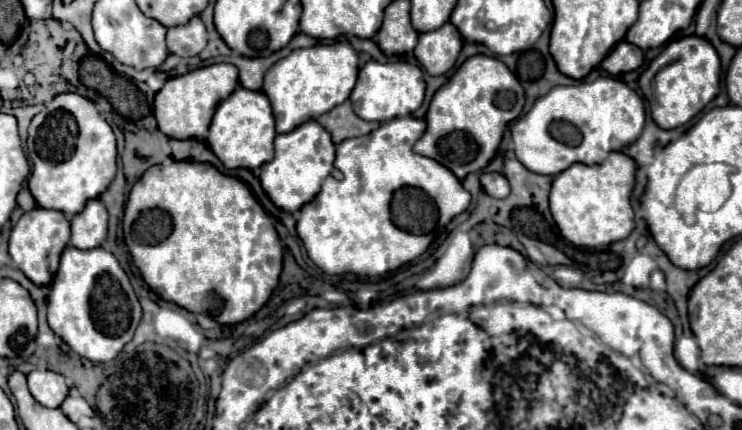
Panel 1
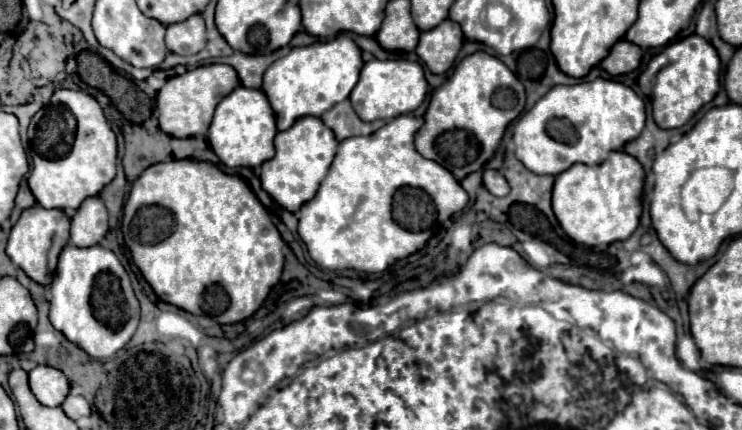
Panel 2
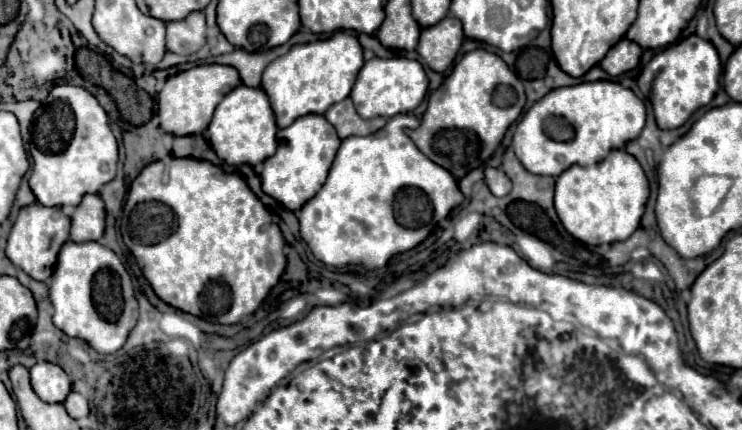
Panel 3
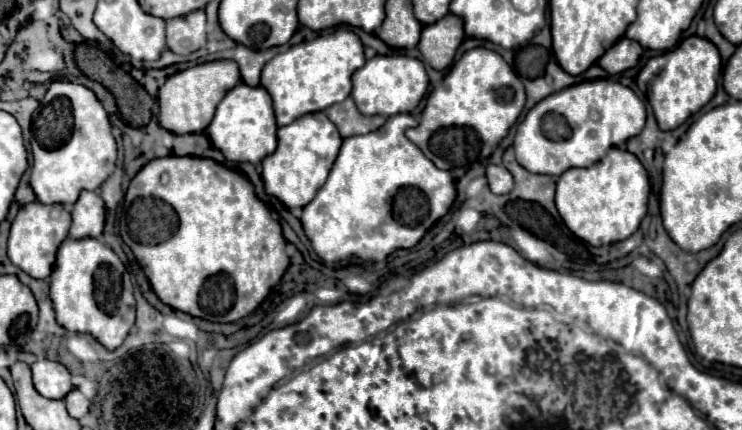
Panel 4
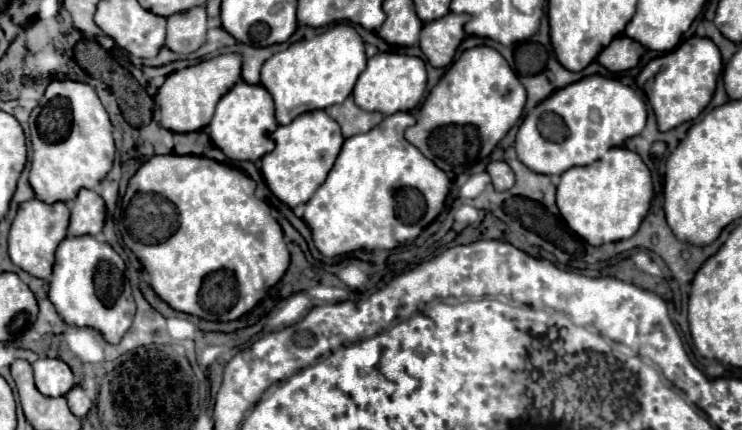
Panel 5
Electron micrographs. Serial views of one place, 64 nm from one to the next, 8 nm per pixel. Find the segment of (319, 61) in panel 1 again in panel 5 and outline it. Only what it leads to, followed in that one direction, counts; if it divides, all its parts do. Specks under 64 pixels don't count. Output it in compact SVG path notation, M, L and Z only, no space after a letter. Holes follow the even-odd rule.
M336 24L312 40L300 40L264 62L260 84L272 94L278 124L290 124L296 116L344 102L366 68L364 40L350 24Z

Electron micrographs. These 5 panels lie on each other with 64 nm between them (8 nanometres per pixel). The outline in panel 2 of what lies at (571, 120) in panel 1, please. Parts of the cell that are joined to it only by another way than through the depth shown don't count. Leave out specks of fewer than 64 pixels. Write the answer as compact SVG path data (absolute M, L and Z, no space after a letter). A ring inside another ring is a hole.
M596 78L576 86L554 86L514 124L516 158L536 174L560 174L572 164L600 164L610 150L622 150L645 127L645 104L620 82Z

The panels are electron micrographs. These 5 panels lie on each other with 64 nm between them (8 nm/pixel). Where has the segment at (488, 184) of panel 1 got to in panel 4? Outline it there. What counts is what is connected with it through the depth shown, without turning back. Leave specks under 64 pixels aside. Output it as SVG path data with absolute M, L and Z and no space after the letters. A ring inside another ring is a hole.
M488 164L486 166L486 178L488 178L488 184L490 184L490 190L494 194L508 194L514 186L514 180L512 180L512 174L500 164Z

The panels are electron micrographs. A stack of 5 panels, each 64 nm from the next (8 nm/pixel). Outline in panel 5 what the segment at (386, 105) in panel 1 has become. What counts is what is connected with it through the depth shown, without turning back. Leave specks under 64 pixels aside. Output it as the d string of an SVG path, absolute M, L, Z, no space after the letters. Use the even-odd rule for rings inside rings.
M380 52L368 60L366 70L358 76L352 96L362 110L382 112L388 116L394 112L412 110L414 106L418 106L424 92L426 92L426 66L420 58L398 52Z

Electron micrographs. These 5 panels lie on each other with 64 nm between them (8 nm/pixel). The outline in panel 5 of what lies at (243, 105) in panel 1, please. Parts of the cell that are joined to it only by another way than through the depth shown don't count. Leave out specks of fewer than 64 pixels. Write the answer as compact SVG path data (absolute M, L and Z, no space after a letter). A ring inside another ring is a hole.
M240 80L228 94L224 94L216 106L214 118L208 124L208 134L212 142L230 158L230 160L252 160L256 162L274 148L272 132L278 128L274 118L274 102L270 92L260 84L244 84Z

